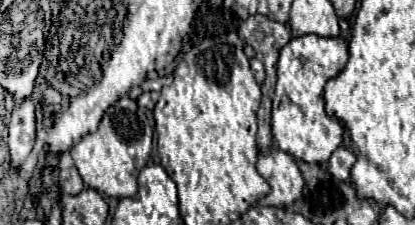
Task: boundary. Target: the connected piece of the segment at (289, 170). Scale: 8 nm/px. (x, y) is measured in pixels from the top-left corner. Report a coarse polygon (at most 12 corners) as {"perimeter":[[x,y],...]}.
{"perimeter":[[273,148],[257,170],[271,186],[259,204],[291,206],[305,184],[295,160]]}

